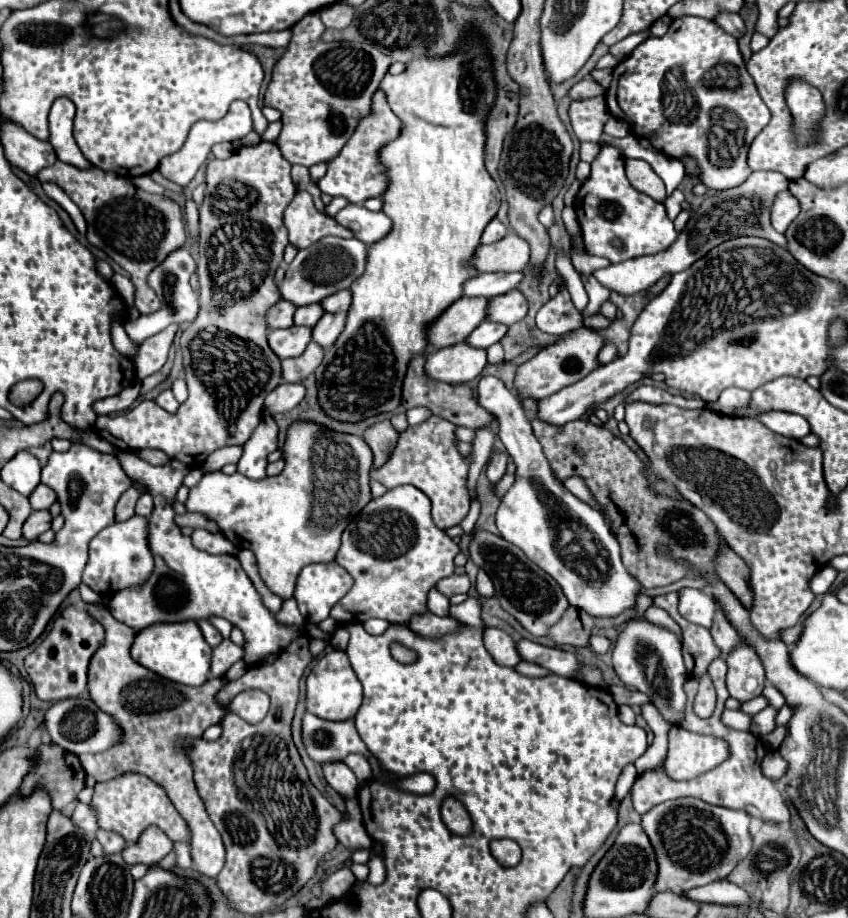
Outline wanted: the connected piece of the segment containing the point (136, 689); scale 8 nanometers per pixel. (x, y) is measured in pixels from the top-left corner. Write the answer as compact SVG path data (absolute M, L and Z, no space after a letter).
M101 598L99 604L83 604L83 608L105 628L105 640L89 662L89 696L101 710L107 710L107 714L111 714L123 726L125 742L123 746L115 746L103 754L81 756L81 766L85 766L85 772L97 782L111 780L123 772L139 772L165 788L171 802L175 798L177 812L187 820L189 826L193 826L193 868L203 876L217 876L225 864L225 846L209 820L205 804L193 782L193 766L187 758L185 744L199 738L209 726L223 718L223 710L215 702L215 694L227 680L209 678L199 688L165 680L131 658L129 650L137 630L117 622L111 616L109 598Z

